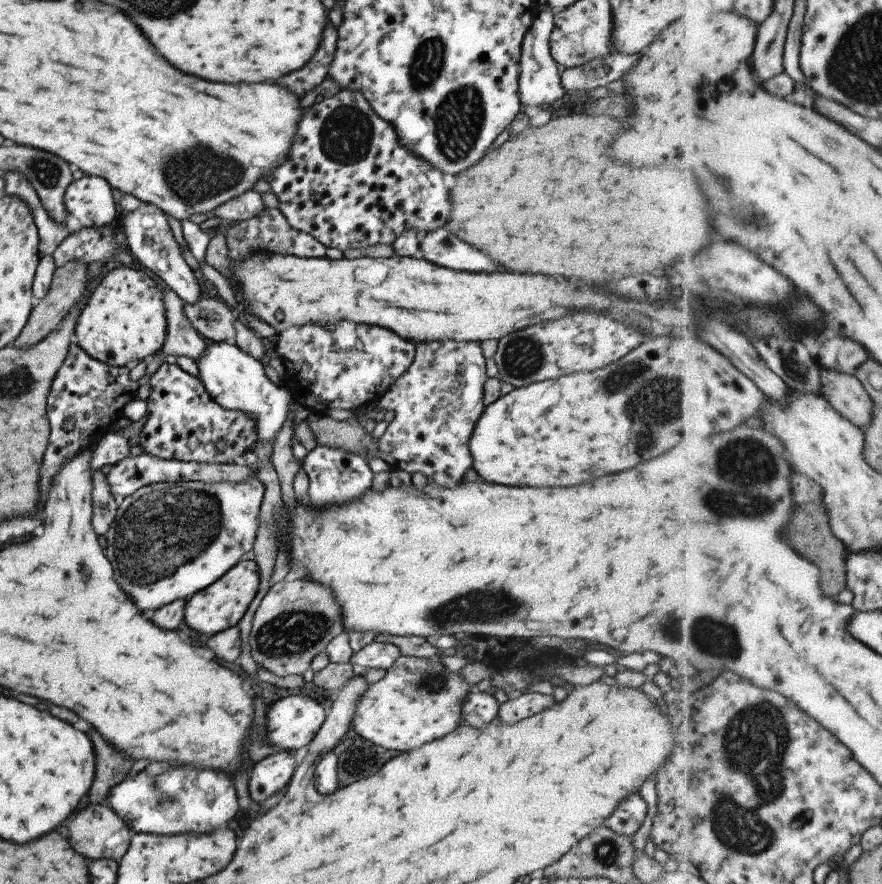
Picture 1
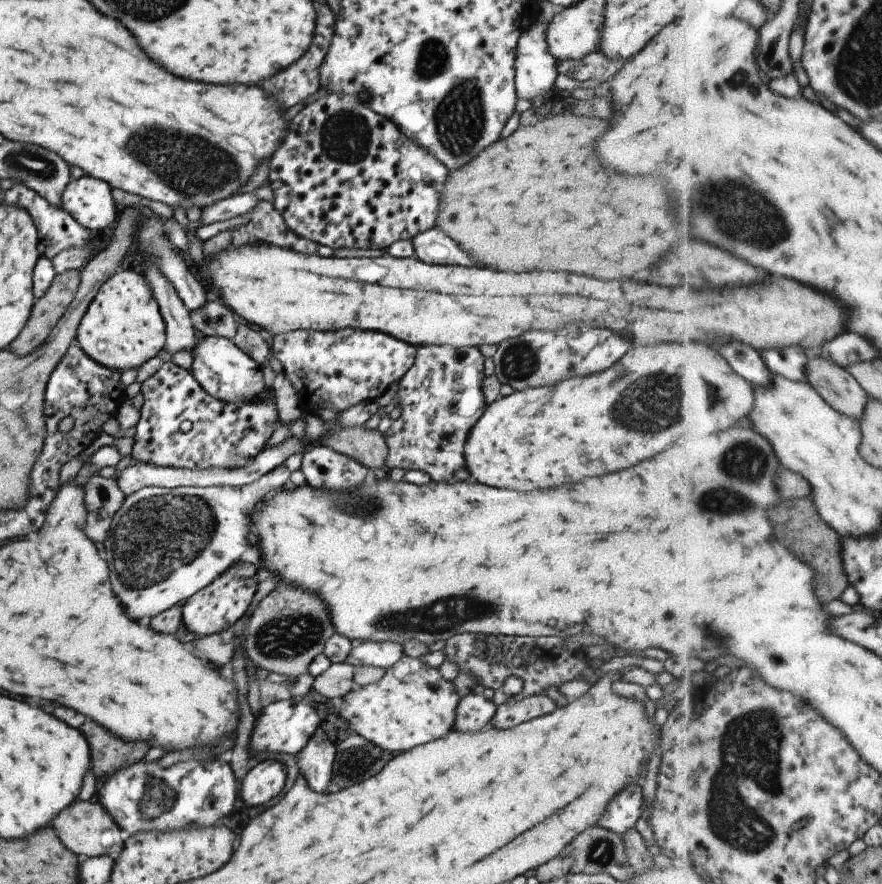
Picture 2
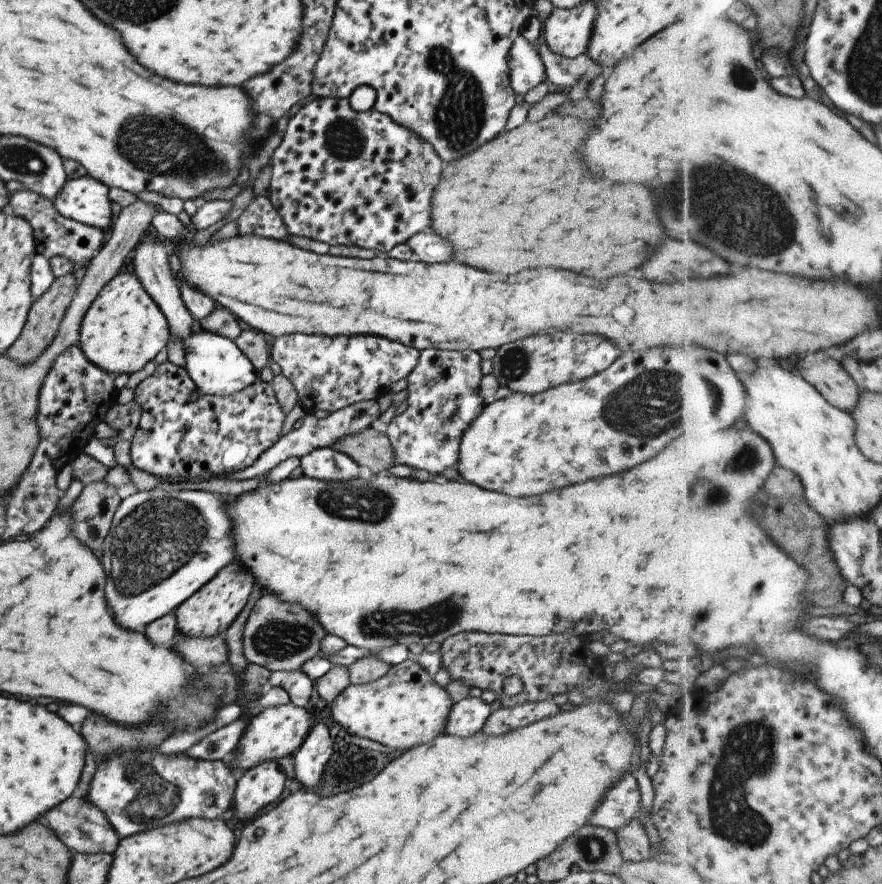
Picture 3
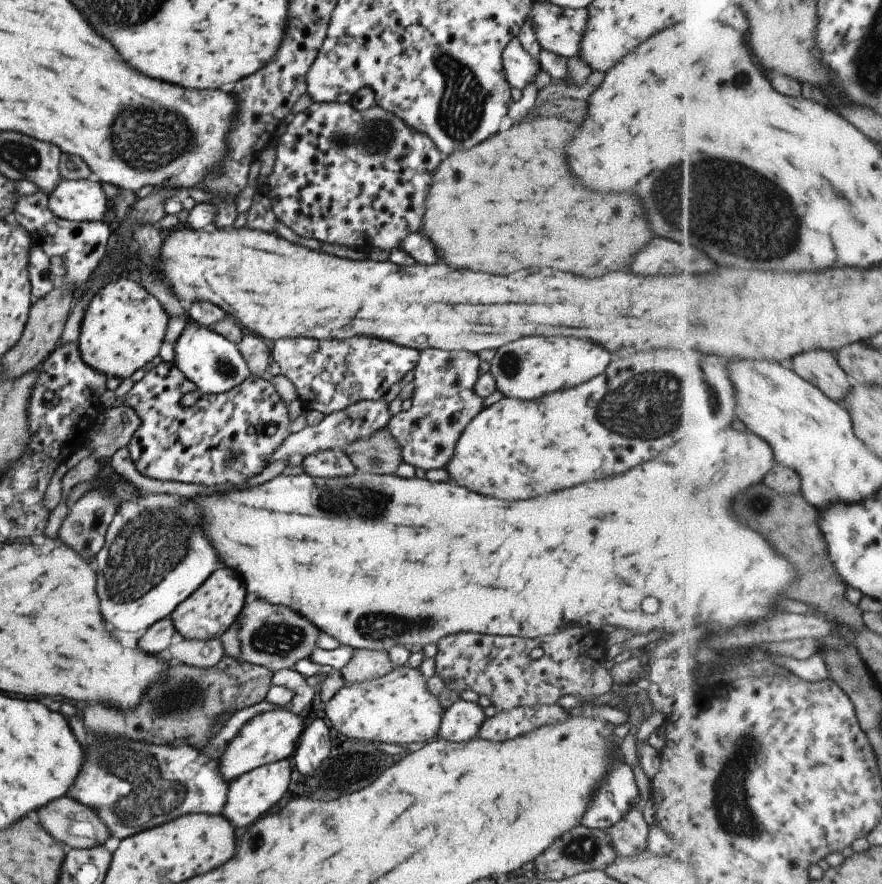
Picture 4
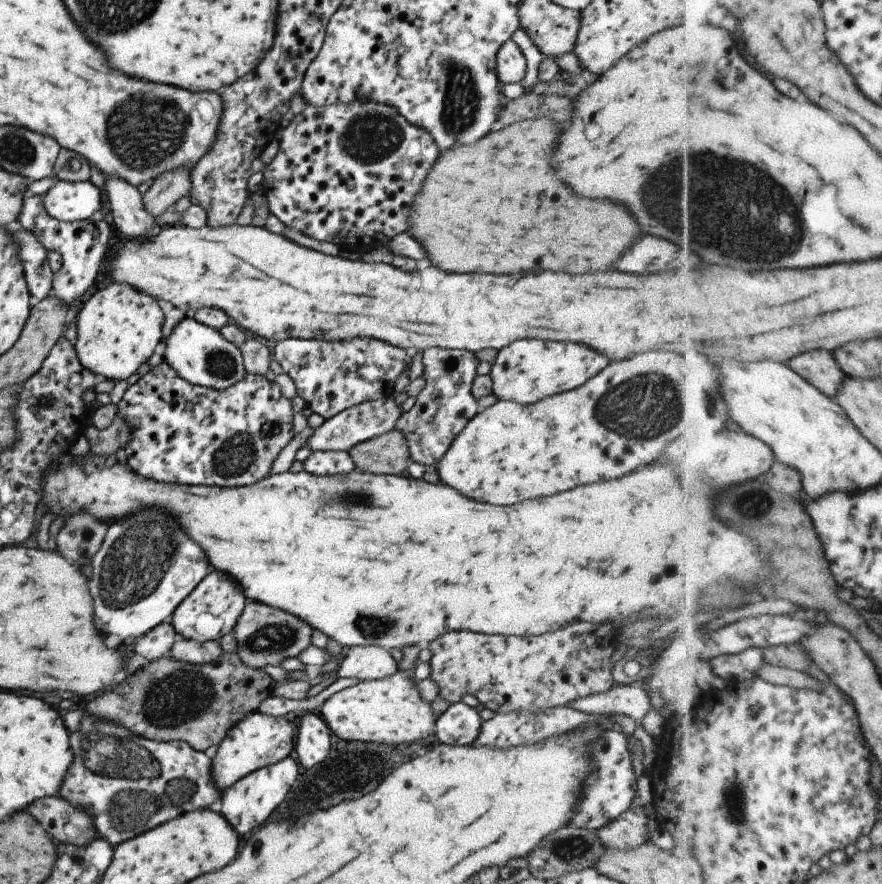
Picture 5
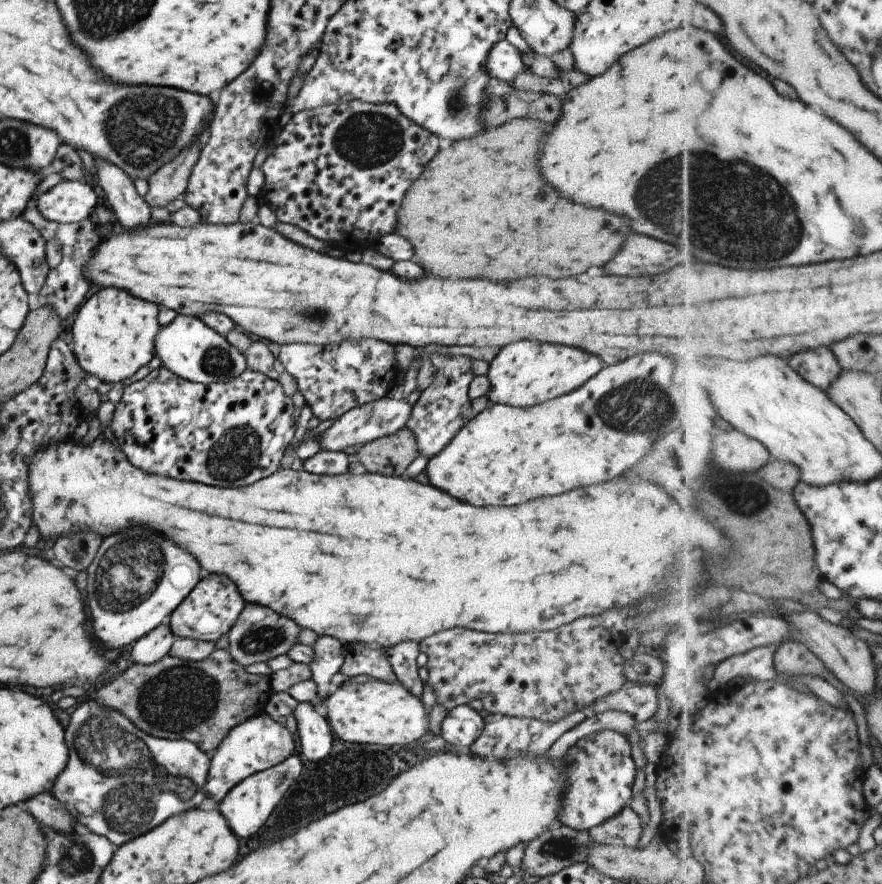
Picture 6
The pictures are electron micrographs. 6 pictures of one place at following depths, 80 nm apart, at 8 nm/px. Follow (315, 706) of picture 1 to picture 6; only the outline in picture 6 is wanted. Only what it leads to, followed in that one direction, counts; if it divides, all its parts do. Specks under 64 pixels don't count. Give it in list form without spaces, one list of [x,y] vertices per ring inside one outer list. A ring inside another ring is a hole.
[[[265,712],[240,722],[221,739],[211,756],[208,773],[202,786],[204,794],[213,799],[215,806],[228,790],[249,775],[264,771],[285,760],[297,749],[297,743],[284,725],[275,722]]]

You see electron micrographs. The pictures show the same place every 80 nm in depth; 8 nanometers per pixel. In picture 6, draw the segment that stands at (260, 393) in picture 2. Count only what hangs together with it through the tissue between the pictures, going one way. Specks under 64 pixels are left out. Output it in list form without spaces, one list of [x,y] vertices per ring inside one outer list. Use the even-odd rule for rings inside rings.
[[[177,314],[177,316],[165,326],[160,327],[154,336],[154,354],[160,360],[160,366],[168,368],[174,375],[192,383],[209,384],[217,381],[226,381],[240,375],[246,369],[244,354],[233,348],[224,336],[213,332],[203,321],[191,315]]]

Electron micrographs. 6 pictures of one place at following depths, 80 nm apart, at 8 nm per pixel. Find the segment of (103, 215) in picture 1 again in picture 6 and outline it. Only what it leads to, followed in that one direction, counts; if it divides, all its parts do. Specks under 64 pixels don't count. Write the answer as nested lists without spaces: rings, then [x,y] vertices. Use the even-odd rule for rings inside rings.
[[[85,180],[59,182],[45,192],[38,192],[34,196],[36,211],[48,221],[56,223],[76,223],[87,219],[93,207],[99,202],[95,195],[97,189],[94,185],[88,185]]]

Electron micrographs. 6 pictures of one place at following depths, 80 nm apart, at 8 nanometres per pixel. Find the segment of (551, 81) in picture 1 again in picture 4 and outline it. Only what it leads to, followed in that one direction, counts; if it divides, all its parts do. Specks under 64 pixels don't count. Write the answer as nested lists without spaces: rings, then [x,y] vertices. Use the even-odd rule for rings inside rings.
[[[513,37],[502,50],[501,66],[505,80],[520,90],[539,72],[537,61],[528,56],[519,41]]]

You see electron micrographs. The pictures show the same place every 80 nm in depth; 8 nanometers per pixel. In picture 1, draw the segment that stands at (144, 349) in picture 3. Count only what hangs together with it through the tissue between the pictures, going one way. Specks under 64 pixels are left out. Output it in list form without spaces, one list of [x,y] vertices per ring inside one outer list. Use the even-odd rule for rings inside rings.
[[[117,267],[104,274],[90,292],[74,326],[76,345],[91,358],[112,367],[130,367],[157,353],[166,335],[160,290],[141,270]]]

